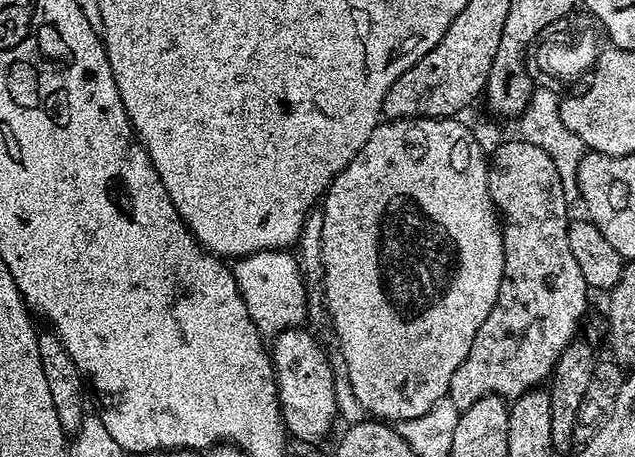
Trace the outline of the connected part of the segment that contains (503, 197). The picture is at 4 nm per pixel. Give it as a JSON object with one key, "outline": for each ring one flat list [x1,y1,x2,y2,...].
{"outline":[[521,139,506,141,489,154,486,166,488,195,498,210,502,226,504,275,500,279,496,303,488,319,480,323,476,339,472,339,472,351,468,351,464,363,460,363,460,367,456,367,456,375,452,375,448,396,460,410,472,407,476,399,484,399,493,393,497,397,513,399,524,395,529,389,539,388,553,373,564,347,579,336,578,324,590,305,592,293,568,247,568,194,561,177,547,152]]}

